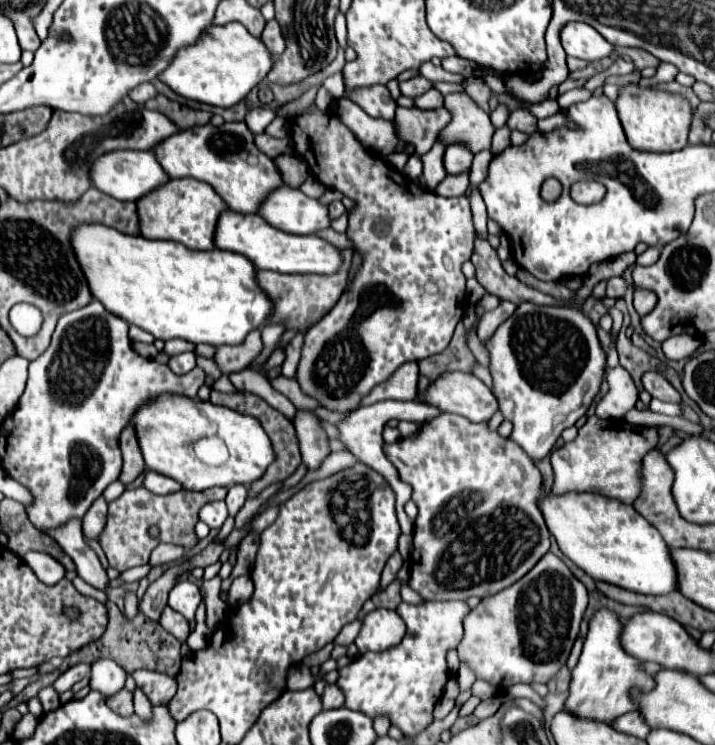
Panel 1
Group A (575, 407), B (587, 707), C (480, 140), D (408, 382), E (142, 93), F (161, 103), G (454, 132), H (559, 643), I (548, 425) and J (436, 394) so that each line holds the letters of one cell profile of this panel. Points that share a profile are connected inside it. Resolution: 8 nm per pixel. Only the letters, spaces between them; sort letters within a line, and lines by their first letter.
A I
B
C G
D
E
F
H
J

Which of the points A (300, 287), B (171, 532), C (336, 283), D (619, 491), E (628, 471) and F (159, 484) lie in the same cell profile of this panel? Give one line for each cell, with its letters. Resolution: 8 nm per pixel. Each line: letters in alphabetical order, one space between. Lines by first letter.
A C
B
D E
F

